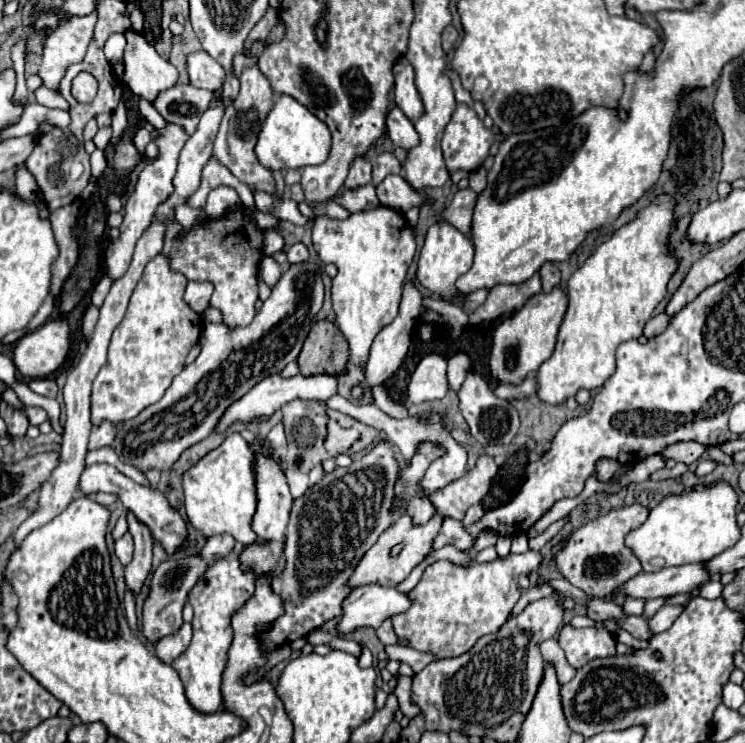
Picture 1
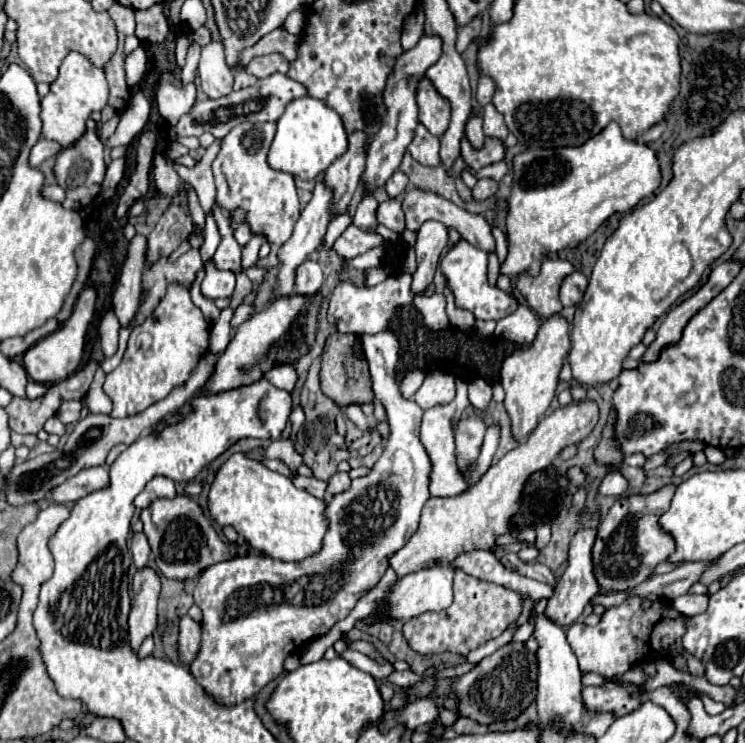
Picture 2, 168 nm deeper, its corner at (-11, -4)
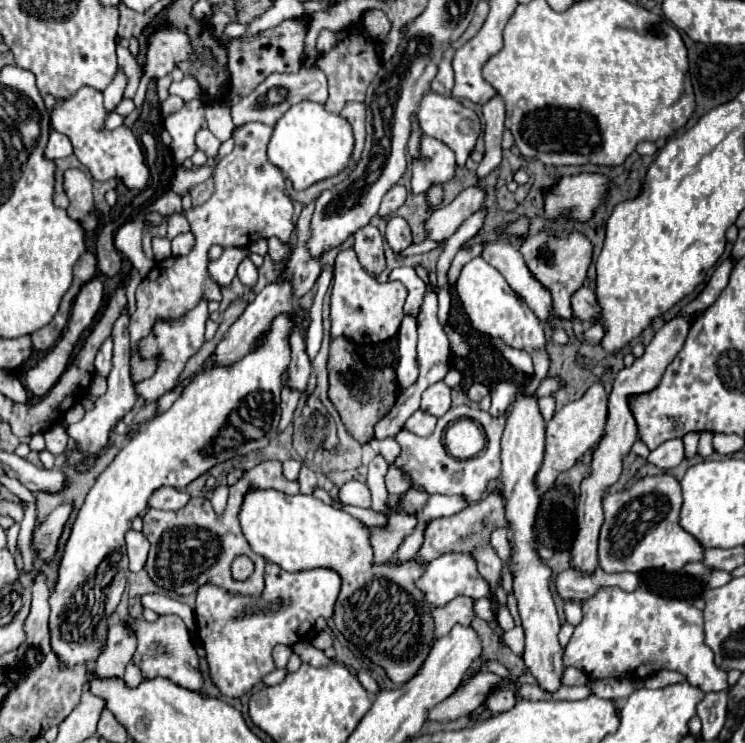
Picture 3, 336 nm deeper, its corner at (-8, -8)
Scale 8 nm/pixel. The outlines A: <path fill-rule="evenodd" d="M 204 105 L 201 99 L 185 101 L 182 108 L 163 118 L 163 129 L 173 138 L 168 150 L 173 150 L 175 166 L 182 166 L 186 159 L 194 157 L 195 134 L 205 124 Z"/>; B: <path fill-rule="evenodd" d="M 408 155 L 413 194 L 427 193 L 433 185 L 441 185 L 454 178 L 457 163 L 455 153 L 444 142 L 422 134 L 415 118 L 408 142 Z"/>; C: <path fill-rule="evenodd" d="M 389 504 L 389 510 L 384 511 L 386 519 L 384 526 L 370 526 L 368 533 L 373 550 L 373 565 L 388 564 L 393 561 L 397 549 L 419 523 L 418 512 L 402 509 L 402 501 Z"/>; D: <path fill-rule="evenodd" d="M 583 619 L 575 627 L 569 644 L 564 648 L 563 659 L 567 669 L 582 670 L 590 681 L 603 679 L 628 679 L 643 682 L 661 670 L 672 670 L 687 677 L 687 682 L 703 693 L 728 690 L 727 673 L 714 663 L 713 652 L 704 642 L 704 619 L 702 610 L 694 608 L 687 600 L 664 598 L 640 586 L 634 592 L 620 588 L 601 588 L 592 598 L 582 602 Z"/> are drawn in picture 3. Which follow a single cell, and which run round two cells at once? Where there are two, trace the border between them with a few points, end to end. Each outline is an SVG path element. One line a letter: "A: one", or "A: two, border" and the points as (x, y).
A: one
B: two, border (422, 134), (419, 137), (418, 152), (410, 158)
C: one
D: one

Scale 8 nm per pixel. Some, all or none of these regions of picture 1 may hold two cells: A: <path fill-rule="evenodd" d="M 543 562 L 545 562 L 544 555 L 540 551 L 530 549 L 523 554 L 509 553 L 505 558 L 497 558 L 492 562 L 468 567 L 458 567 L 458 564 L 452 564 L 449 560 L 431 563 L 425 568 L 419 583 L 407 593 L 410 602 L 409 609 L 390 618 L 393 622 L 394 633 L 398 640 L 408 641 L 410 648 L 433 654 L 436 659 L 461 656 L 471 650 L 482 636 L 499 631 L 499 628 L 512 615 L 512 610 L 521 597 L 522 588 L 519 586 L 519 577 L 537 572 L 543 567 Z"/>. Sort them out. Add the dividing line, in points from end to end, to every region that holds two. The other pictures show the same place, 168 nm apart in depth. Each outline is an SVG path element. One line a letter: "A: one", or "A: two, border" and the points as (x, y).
A: one

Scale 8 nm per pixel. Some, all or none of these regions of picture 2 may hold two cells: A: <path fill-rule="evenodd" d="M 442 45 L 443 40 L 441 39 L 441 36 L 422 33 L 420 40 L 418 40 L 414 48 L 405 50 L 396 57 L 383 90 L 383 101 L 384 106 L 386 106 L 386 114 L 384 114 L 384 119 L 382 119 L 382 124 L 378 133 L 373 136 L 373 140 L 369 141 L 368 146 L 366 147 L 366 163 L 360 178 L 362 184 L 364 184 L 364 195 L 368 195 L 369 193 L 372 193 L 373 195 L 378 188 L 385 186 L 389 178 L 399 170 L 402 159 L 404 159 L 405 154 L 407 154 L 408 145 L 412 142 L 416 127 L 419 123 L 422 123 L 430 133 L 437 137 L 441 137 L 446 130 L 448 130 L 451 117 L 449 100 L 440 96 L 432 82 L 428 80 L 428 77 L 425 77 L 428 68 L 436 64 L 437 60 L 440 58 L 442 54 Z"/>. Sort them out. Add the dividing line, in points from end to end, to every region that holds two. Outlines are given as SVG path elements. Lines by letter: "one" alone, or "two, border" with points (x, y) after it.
A: two, border (424, 76), (417, 85), (415, 95), (419, 122)

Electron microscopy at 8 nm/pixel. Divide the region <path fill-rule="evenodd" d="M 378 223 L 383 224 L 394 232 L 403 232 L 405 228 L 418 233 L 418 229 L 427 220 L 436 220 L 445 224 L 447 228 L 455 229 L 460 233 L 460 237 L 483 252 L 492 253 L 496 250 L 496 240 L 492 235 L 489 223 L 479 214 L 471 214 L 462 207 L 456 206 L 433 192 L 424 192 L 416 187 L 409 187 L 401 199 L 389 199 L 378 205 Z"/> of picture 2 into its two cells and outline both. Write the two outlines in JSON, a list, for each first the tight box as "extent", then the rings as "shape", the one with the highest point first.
[{"extent":[401,187,496,253],"shape":[[[409,187],[401,198],[401,205],[405,214],[405,228],[418,233],[418,229],[427,220],[436,220],[445,224],[447,228],[455,229],[460,237],[483,252],[492,253],[496,250],[496,240],[492,235],[489,223],[479,214],[471,214],[462,207],[456,206],[433,192],[424,192],[416,187]]]},{"extent":[376,199,405,233],"shape":[[[389,199],[382,202],[378,205],[376,214],[378,223],[383,224],[389,230],[397,233],[405,230],[405,214],[401,199]]]}]

